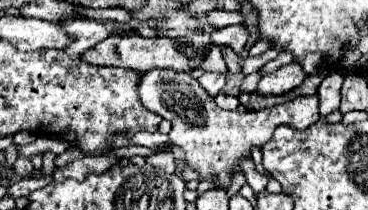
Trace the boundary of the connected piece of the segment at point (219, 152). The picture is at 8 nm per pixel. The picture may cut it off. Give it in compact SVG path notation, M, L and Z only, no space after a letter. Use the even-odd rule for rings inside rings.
M151 68L143 72L139 82L139 100L147 110L171 120L171 144L183 148L187 166L197 170L203 180L217 184L217 188L229 188L231 174L239 170L241 156L249 156L251 146L263 146L269 142L277 126L289 124L291 128L305 130L321 118L317 94L297 96L291 102L257 112L227 112L215 104L213 96L209 96L191 74L175 72L171 68Z

